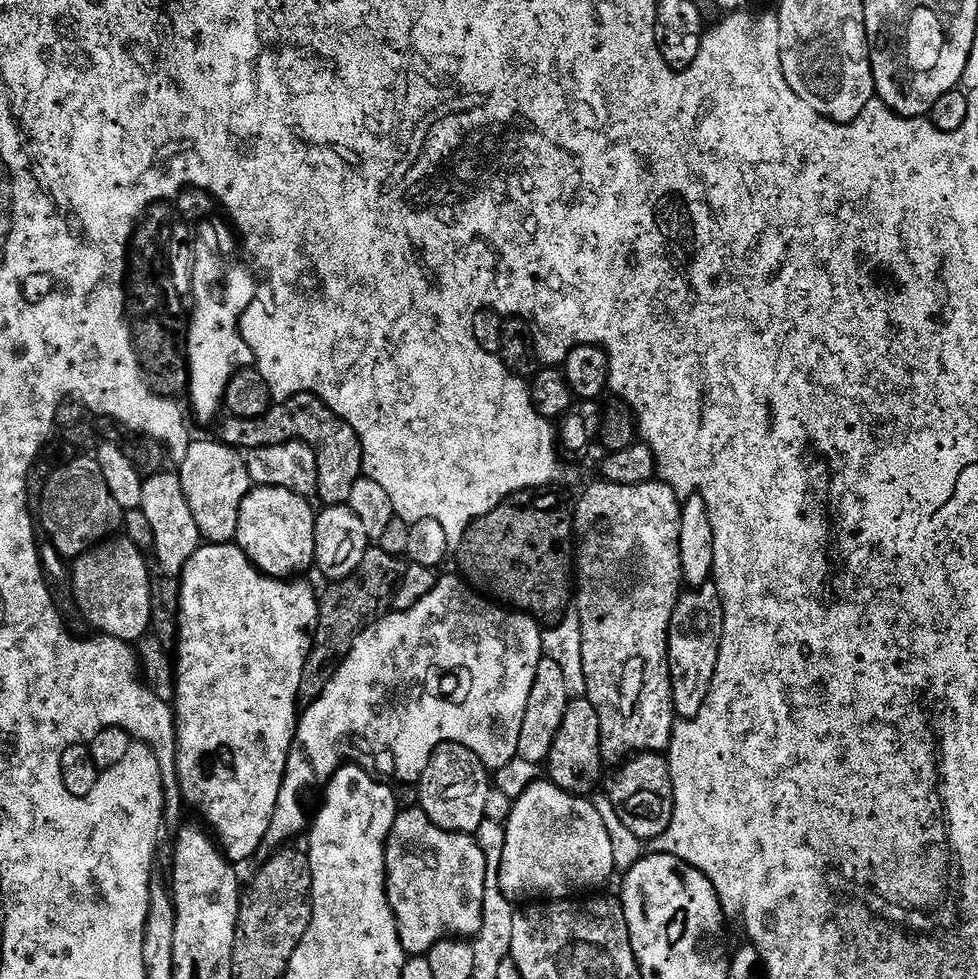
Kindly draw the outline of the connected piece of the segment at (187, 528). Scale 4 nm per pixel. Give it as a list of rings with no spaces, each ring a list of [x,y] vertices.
[[[163,471],[143,481],[141,515],[152,532],[154,552],[161,568],[168,574],[181,575],[193,554],[201,547],[202,537],[197,522],[186,502],[181,480],[177,473]]]

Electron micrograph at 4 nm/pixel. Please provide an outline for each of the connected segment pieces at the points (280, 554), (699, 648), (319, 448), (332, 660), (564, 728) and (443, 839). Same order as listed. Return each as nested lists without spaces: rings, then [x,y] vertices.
[[[256,486],[246,494],[246,498],[240,507],[238,514],[238,530],[236,531],[235,543],[250,558],[254,567],[262,564],[304,564],[304,556],[316,556],[316,533],[317,509],[312,509],[313,501],[307,496],[300,496],[297,492],[282,490],[278,486]]]
[[[709,582],[695,590],[688,590],[681,595],[680,601],[674,606],[674,618],[668,631],[668,669],[672,679],[672,697],[676,714],[680,720],[693,720],[702,710],[706,698],[710,694],[710,686],[714,682],[714,674],[720,666],[720,643],[724,629],[724,611],[720,594],[715,583]]]
[[[300,392],[288,400],[273,403],[266,414],[250,418],[252,424],[240,424],[240,440],[236,440],[236,421],[239,418],[229,415],[228,419],[232,422],[232,442],[229,446],[237,450],[278,446],[291,440],[301,440],[303,444],[312,445],[318,462],[316,492],[320,496],[319,503],[324,506],[347,505],[350,490],[354,490],[354,482],[362,478],[362,446],[352,427],[342,418],[338,418],[338,414],[330,411],[316,396]]]
[[[380,546],[369,547],[368,553],[362,558],[362,566],[358,566],[354,574],[350,574],[344,580],[329,583],[328,589],[322,592],[319,597],[320,617],[316,637],[312,640],[312,649],[302,670],[302,682],[298,690],[298,701],[301,705],[307,706],[320,700],[330,678],[336,676],[356,639],[367,628],[393,611],[392,600],[399,589],[406,567],[405,561],[401,560],[388,552],[383,552]]]
[[[587,698],[569,699],[566,714],[562,718],[562,726],[558,726],[558,734],[554,738],[554,746],[546,761],[547,779],[566,790],[572,796],[591,797],[596,783],[600,780],[600,727],[598,726],[598,710]]]
[[[412,806],[405,810],[397,811],[396,821],[390,830],[390,838],[386,846],[386,874],[388,875],[388,901],[392,907],[392,913],[396,919],[398,926],[398,934],[400,941],[404,947],[405,953],[412,958],[427,957],[428,952],[440,940],[449,938],[475,938],[480,933],[480,927],[484,921],[484,895],[486,894],[486,858],[482,854],[482,850],[476,845],[475,835],[465,834],[463,832],[447,832],[438,826],[434,826],[434,822],[430,822],[430,818],[418,806]]]

